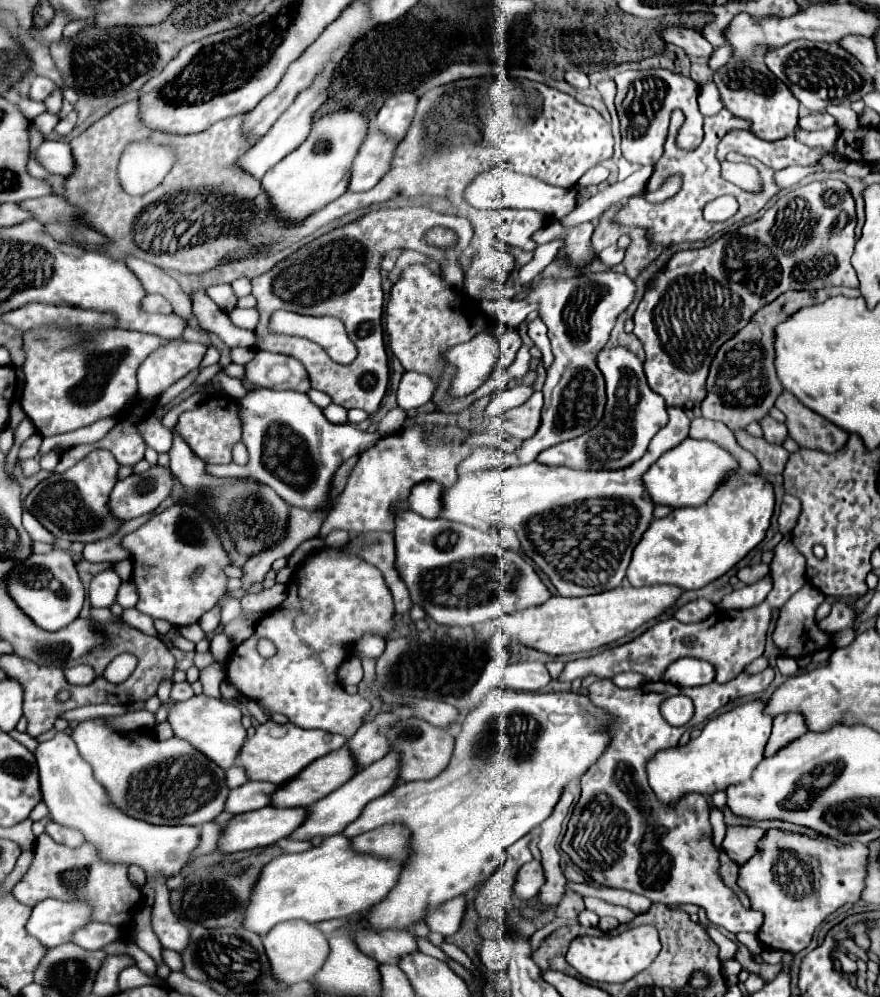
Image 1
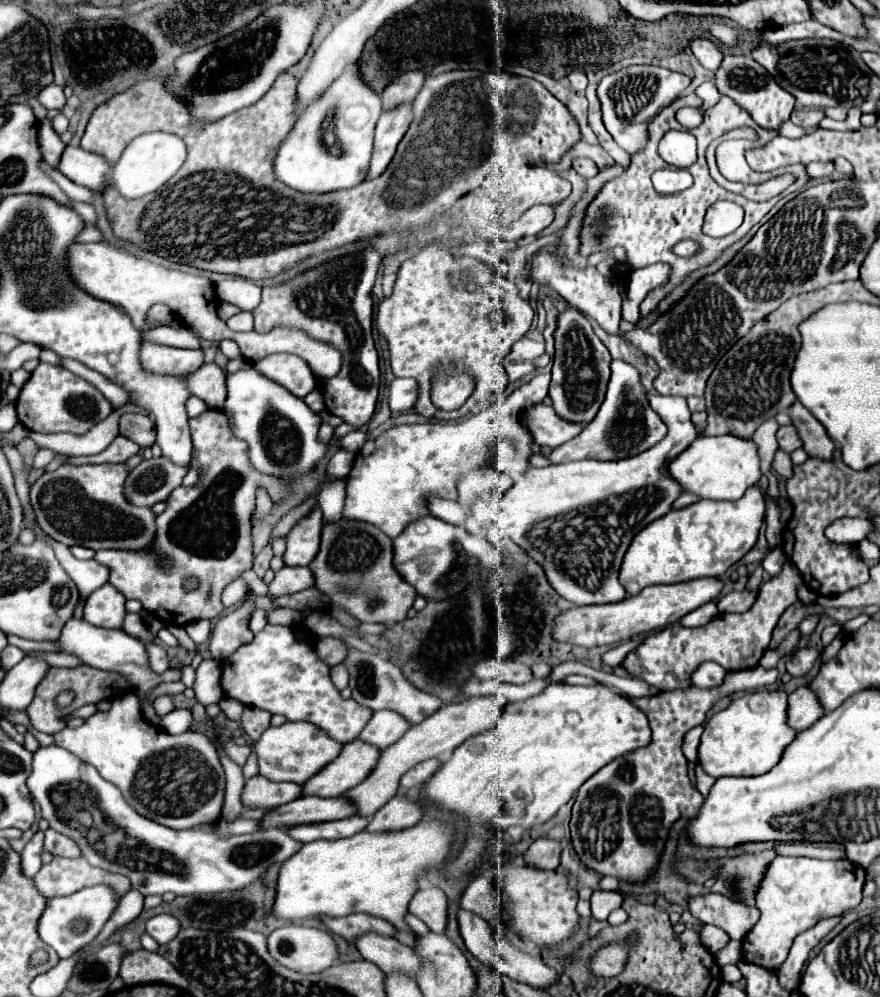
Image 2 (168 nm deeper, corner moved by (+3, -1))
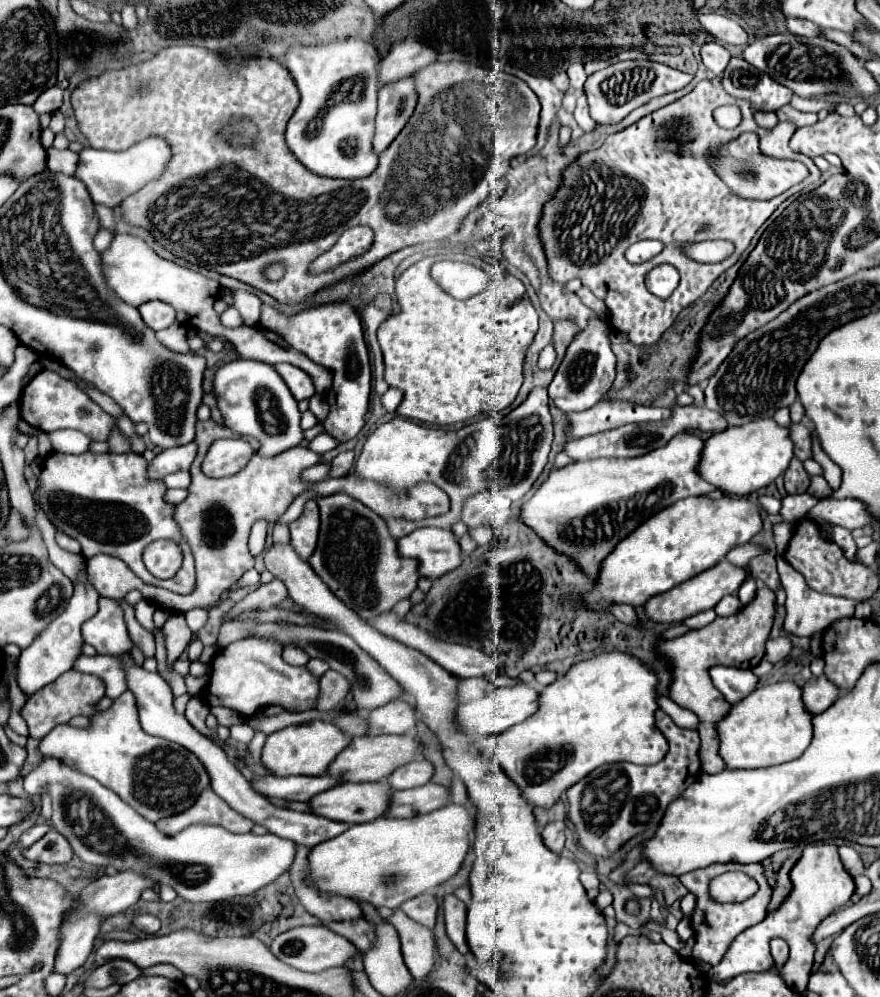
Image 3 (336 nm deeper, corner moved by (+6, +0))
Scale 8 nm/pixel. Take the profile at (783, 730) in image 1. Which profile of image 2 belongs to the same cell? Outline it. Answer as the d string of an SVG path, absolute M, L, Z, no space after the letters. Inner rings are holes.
M802 686L796 692L792 692L788 698L788 714L790 714L788 718L790 724L800 732L812 726L818 718L822 718L824 708L818 696L814 694L814 690L808 686Z

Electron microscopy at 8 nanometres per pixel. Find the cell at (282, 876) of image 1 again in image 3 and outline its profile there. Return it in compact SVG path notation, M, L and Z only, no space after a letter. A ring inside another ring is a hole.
M449 803L413 819L377 817L369 823L351 825L345 833L309 851L307 885L325 895L397 909L403 901L431 891L459 871L469 849L467 827L471 821L473 813L467 807Z

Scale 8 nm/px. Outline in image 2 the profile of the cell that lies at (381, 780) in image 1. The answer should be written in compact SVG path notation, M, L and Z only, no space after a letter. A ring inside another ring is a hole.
M480 696L480 698L468 698L468 700L462 700L456 704L442 706L432 716L428 716L428 720L412 726L396 744L386 748L382 752L374 772L362 784L352 788L344 796L352 798L352 802L358 806L360 816L374 814L380 806L384 806L396 794L398 782L404 776L404 772L408 772L410 768L414 768L422 760L444 758L450 752L454 752L468 738L482 734L486 730L492 730L498 724L500 712L504 710L506 704L508 704L508 700L504 696Z

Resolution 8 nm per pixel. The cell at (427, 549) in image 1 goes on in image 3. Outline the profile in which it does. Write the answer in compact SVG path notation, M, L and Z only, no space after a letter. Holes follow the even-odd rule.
M423 527L397 541L399 555L419 561L419 575L439 579L463 563L463 551L449 529Z

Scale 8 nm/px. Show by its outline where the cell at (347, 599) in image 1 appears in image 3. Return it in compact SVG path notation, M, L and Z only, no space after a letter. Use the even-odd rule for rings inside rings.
M245 637L225 649L221 649L211 661L209 685L203 699L209 705L223 705L239 711L243 717L251 717L257 711L277 705L291 713L301 713L317 707L319 701L319 677L315 677L307 667L293 667L281 659L283 647L275 639Z

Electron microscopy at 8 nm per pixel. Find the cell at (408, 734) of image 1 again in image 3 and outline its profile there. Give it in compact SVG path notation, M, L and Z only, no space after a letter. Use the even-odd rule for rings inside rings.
M419 757L415 761L409 761L405 765L401 765L399 769L395 769L389 775L389 785L391 789L413 789L419 785L429 783L433 775L433 765L431 761L427 761L425 757Z

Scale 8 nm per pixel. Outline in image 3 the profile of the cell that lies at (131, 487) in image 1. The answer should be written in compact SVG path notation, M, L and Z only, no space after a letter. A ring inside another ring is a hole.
M195 443L165 449L159 455L155 455L153 461L149 461L147 479L161 481L161 479L165 479L165 475L171 475L171 473L177 473L177 471L189 471L195 455L197 455Z

